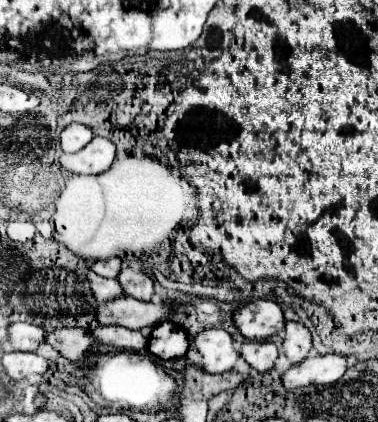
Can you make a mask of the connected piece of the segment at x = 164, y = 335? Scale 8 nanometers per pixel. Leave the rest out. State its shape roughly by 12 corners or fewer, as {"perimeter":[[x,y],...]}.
{"perimeter":[[164,322],[150,332],[148,350],[162,360],[188,354],[190,336]]}

